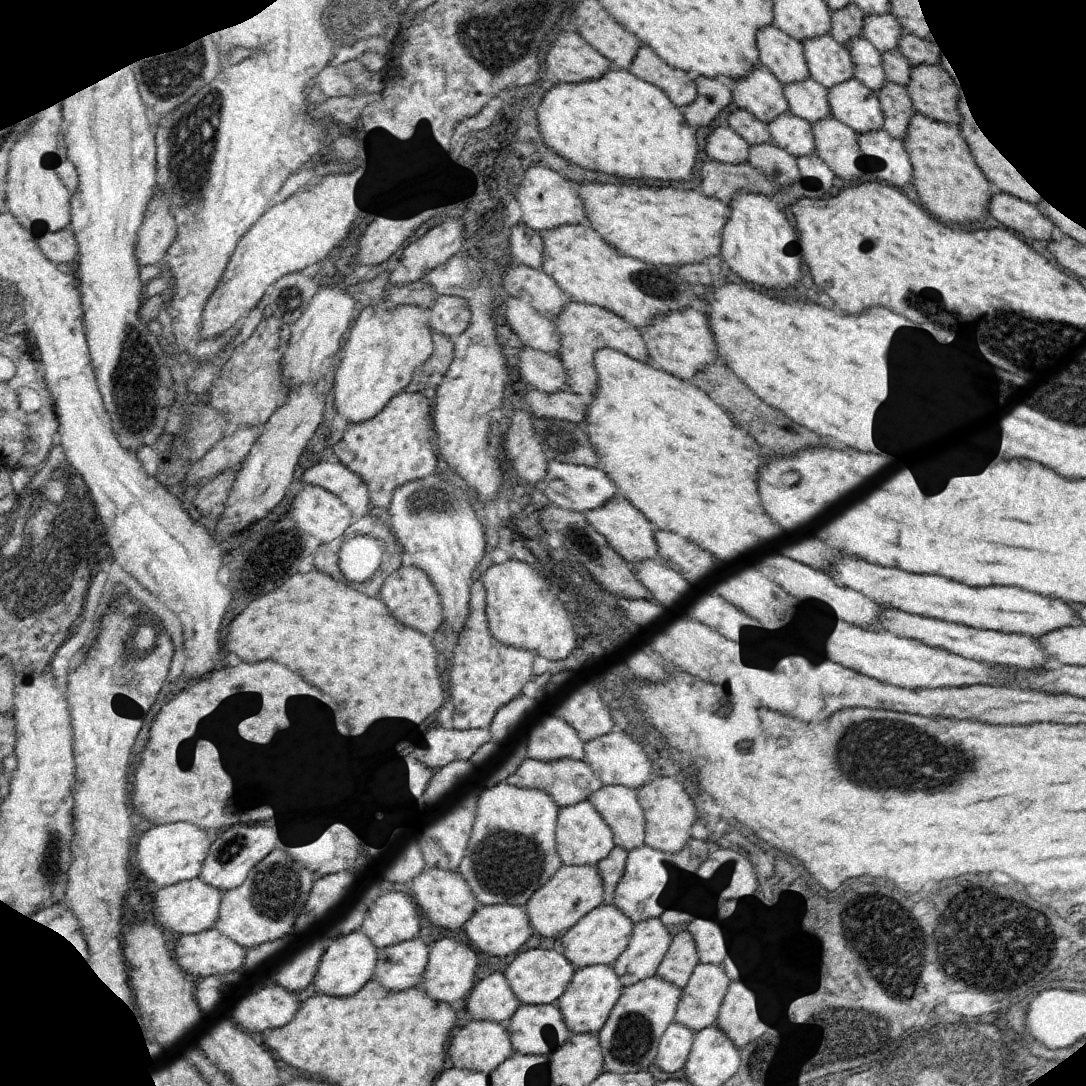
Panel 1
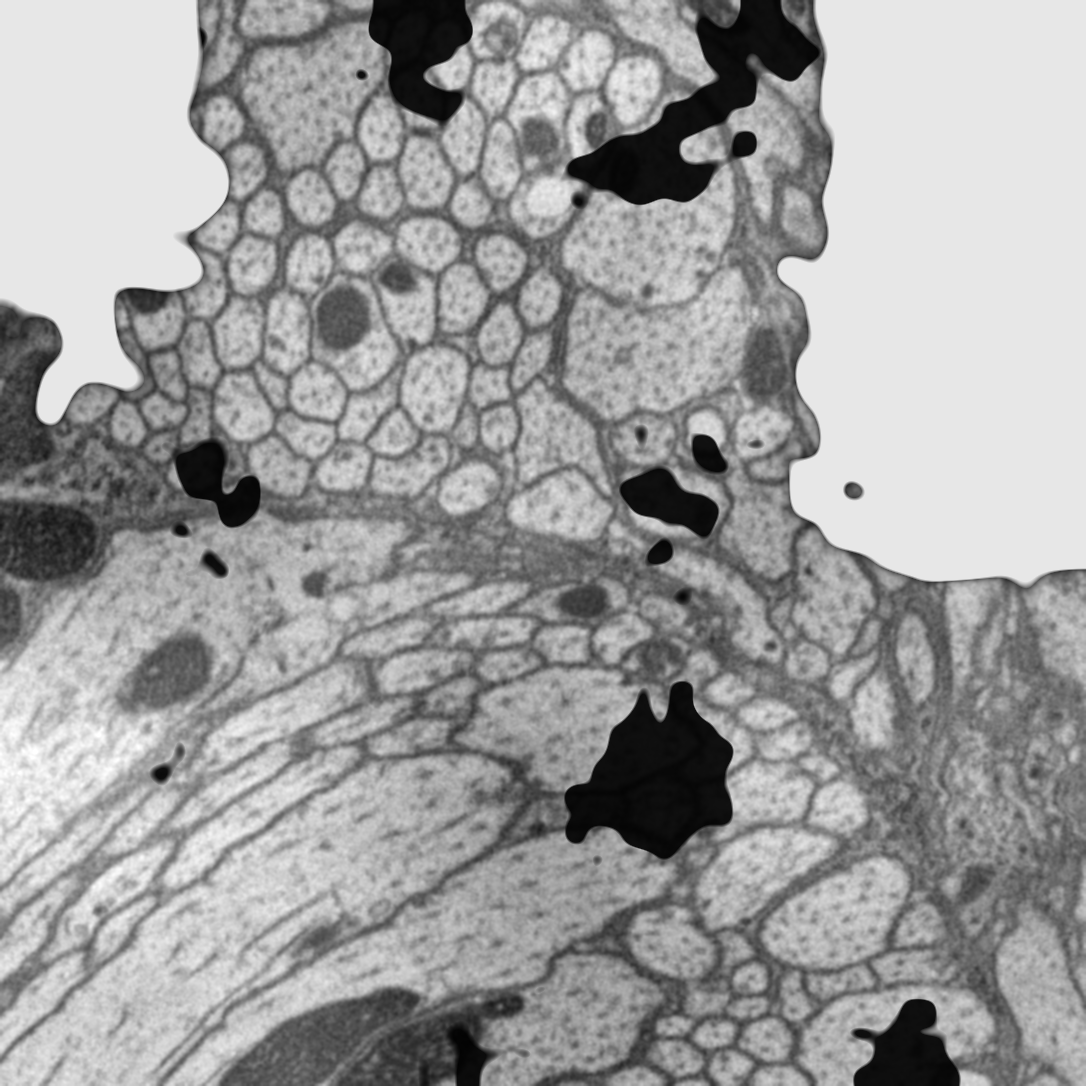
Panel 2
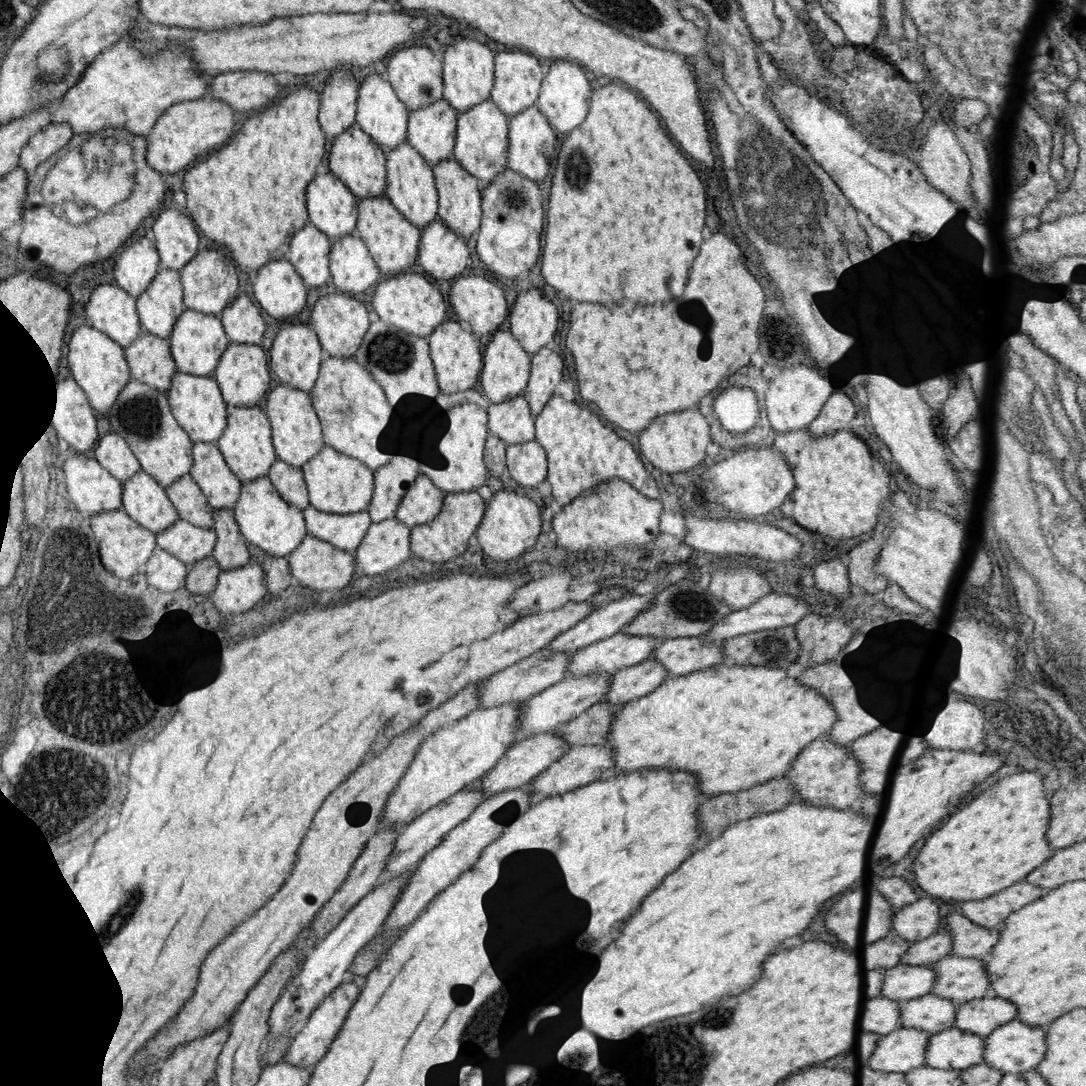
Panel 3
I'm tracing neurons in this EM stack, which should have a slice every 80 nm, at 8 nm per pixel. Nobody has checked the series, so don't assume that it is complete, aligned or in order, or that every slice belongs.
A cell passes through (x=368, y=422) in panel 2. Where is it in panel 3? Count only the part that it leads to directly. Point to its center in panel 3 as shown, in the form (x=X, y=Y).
(x=392, y=482)

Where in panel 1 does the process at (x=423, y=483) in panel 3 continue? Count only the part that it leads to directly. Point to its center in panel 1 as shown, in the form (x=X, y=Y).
(x=550, y=737)

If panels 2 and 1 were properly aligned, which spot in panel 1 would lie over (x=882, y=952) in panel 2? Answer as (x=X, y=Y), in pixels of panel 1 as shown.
(x=608, y=63)

